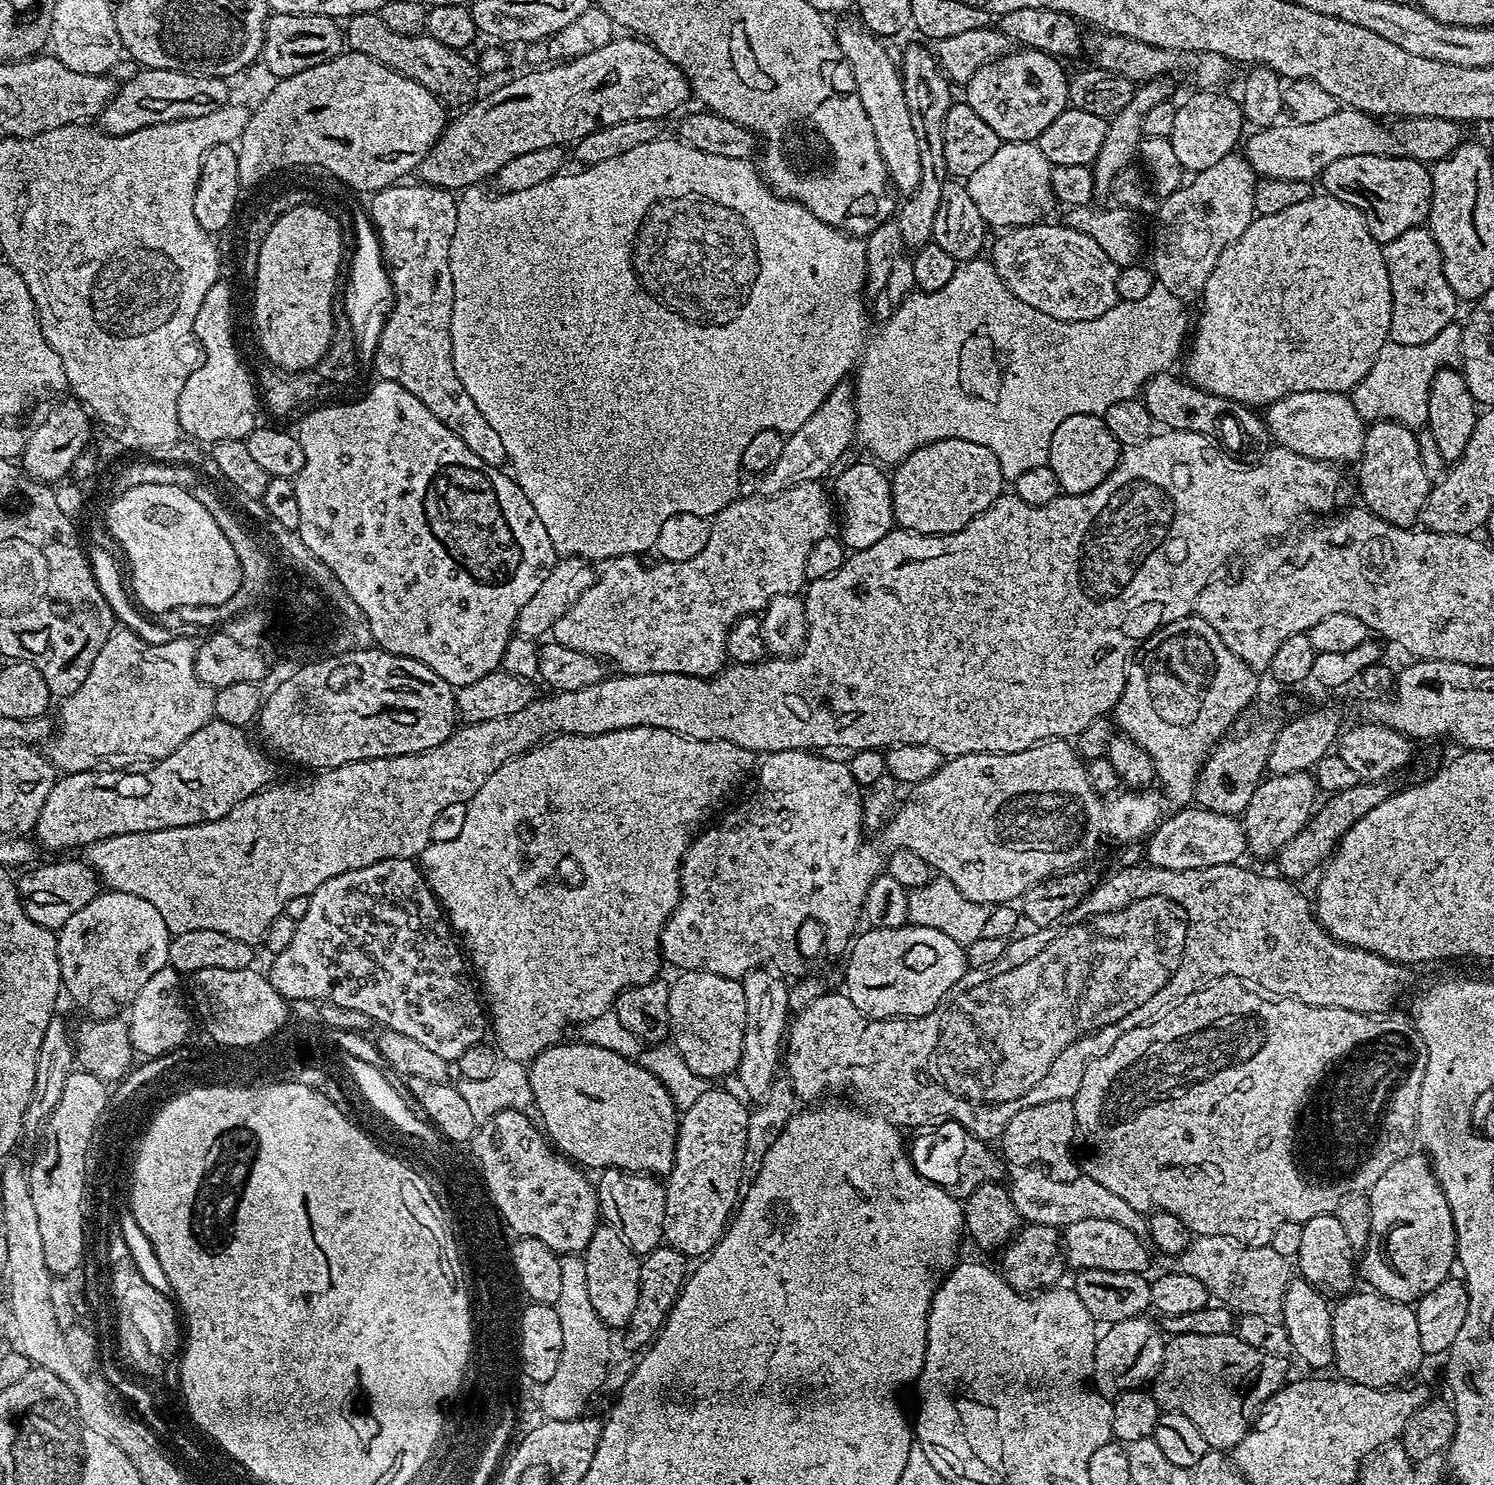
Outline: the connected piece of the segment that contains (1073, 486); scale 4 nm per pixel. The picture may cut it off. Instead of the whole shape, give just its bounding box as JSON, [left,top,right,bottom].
[1047,414,1121,496]

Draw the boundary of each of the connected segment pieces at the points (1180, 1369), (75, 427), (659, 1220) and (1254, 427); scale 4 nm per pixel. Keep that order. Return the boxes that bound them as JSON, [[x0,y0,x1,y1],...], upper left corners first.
[[1150,1334,1289,1450],[22,398,93,482],[598,1168,666,1258],[1142,371,1266,444]]

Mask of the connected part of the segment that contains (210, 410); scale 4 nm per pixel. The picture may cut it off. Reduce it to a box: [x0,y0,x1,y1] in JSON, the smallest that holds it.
[178,278,258,446]

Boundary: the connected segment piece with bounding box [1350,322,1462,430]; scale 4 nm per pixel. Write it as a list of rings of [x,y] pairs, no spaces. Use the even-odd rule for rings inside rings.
[[[1453,322],[1442,330],[1442,334],[1430,338],[1430,342],[1422,346],[1384,344],[1382,350],[1378,350],[1366,378],[1362,378],[1362,382],[1358,382],[1350,393],[1354,410],[1358,410],[1365,422],[1393,420],[1413,430],[1423,429],[1428,422],[1430,382],[1439,368],[1457,363],[1461,331],[1461,325]]]

